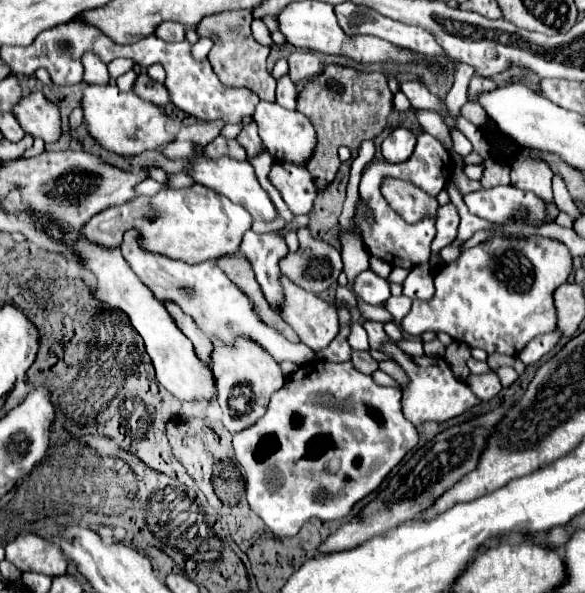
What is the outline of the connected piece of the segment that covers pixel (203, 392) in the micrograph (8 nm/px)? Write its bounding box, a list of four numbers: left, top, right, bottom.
[65,235,217,401]

